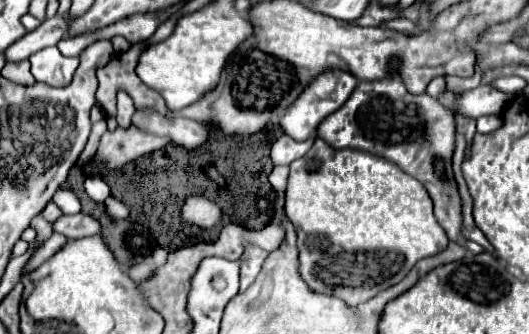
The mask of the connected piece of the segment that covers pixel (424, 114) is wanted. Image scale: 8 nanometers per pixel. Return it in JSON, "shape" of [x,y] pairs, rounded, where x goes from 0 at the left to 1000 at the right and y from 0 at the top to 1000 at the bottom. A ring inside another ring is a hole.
{"shape":[[[750,213],[713,243],[682,243],[645,332],[599,380],[599,410],[633,446],[682,446],[747,488],[796,542],[822,614],[822,650],[853,722],[871,722],[871,596],[853,518],[860,356],[807,278],[773,284]]]}

